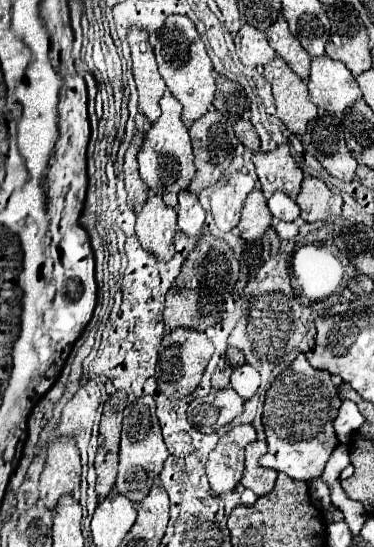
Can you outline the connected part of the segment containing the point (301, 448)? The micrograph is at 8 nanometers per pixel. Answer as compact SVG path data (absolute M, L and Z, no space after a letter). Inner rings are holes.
M300 353L290 367L286 367L270 385L264 401L264 433L268 451L260 459L262 467L284 471L296 481L310 481L322 475L330 453L338 445L338 437L330 421L334 421L340 407L338 389L328 371L314 369L304 353Z

